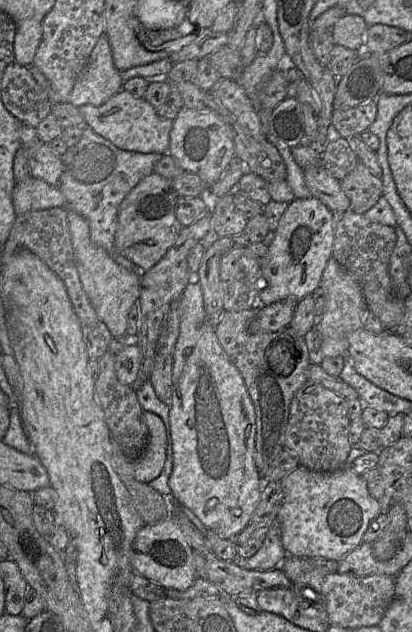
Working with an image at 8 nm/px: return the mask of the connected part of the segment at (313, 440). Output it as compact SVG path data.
M308 379L295 394L285 433L285 448L297 454L300 465L313 471L334 471L346 465L352 449L347 399Z

